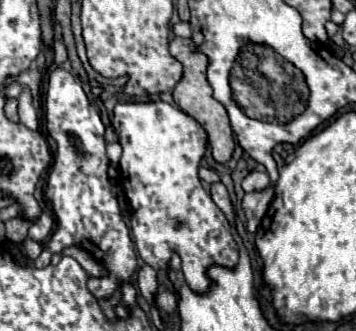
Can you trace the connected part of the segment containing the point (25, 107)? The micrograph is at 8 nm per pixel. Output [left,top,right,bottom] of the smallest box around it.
[19,88,41,130]

